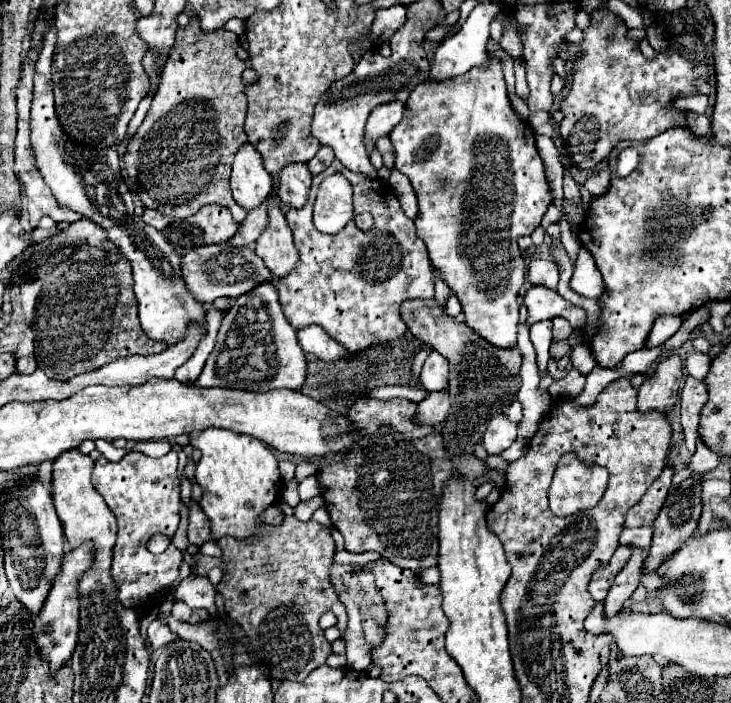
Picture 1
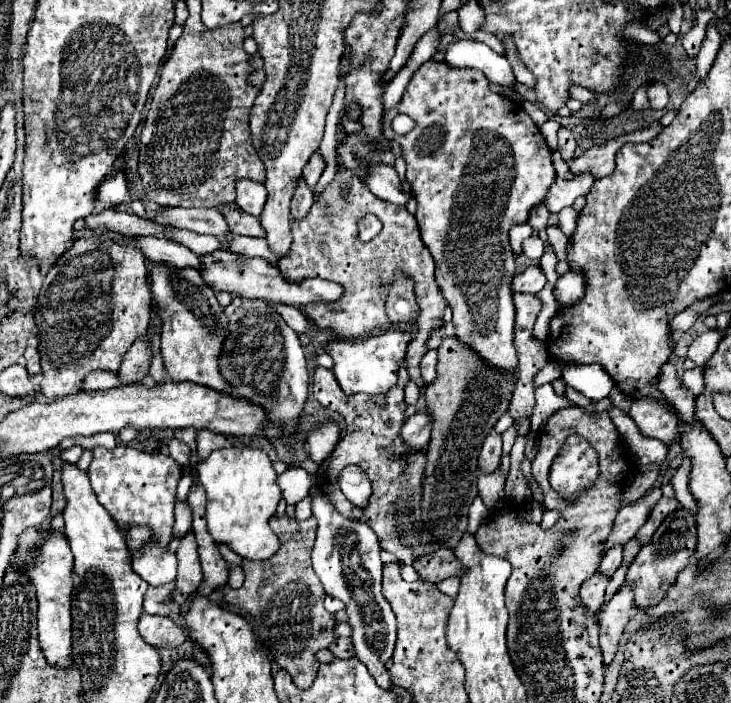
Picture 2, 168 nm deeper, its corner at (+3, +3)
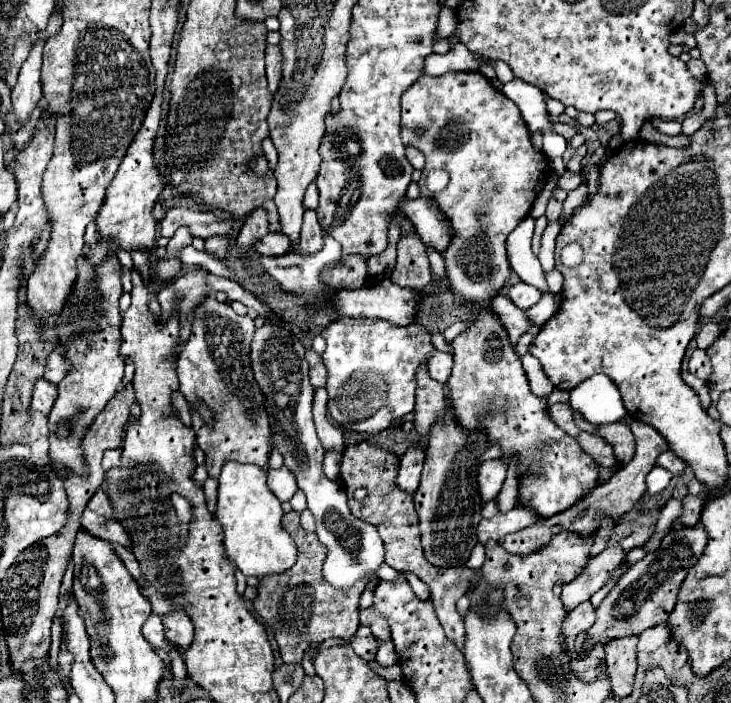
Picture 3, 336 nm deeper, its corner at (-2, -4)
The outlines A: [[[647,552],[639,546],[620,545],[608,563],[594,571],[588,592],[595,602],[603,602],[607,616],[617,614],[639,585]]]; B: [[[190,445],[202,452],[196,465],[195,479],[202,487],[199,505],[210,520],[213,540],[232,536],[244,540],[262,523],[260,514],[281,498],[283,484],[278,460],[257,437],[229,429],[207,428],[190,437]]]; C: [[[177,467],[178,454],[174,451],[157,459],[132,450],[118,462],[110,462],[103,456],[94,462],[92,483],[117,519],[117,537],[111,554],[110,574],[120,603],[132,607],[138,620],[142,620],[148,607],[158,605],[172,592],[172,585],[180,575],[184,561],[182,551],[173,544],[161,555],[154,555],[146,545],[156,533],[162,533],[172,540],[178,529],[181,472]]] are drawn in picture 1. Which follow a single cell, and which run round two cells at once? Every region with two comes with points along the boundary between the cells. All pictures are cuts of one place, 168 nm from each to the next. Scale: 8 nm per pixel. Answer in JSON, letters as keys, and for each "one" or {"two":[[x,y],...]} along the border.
{"A":{"two":[[627,546],[630,551],[629,556],[613,579],[603,602]]},"B":"one","C":"one"}

